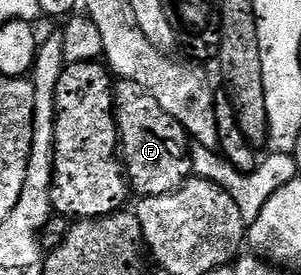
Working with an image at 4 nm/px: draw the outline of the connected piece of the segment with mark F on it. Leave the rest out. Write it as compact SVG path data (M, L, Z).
M120 80L114 88L114 111L116 133L120 135L118 145L122 157L124 174L131 191L137 197L170 194L184 185L193 175L190 140L181 124L177 124L158 102L138 82Z

